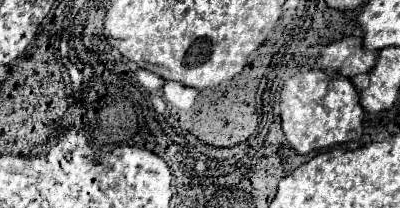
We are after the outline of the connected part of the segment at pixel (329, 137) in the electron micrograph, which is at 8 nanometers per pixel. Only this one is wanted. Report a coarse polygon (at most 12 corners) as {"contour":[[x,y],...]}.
{"contour":[[349,78],[285,82],[283,134],[297,154],[359,140],[365,110]]}

